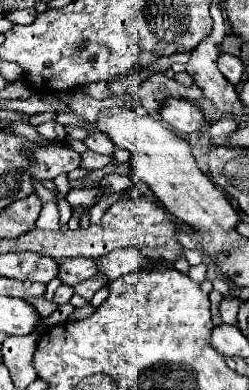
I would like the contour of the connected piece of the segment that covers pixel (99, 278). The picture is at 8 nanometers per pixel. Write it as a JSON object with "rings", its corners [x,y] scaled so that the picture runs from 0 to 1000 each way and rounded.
{"rings":[[[398,700],[398,705],[373,705],[365,715],[317,726],[317,736],[301,736],[301,751],[317,751],[333,767],[365,772],[365,762],[382,756],[382,746],[398,746],[406,736],[422,736],[430,726],[438,726],[438,715],[414,700]]]}

